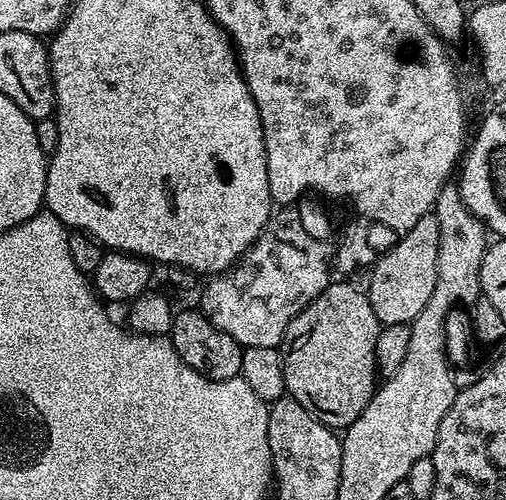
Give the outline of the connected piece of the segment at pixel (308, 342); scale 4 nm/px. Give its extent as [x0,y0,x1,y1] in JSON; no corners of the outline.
[282,281,380,428]

